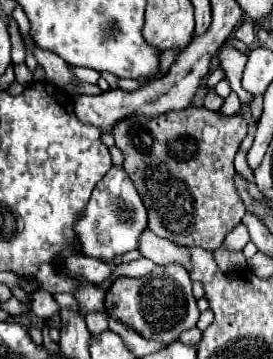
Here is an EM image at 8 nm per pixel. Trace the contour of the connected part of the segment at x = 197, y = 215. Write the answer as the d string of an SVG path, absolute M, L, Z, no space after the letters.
M204 107L170 111L154 119L132 115L120 121L112 135L124 153L124 169L148 209L148 227L158 237L214 251L246 215L234 183L234 155L246 137L246 121L240 115L226 117Z

